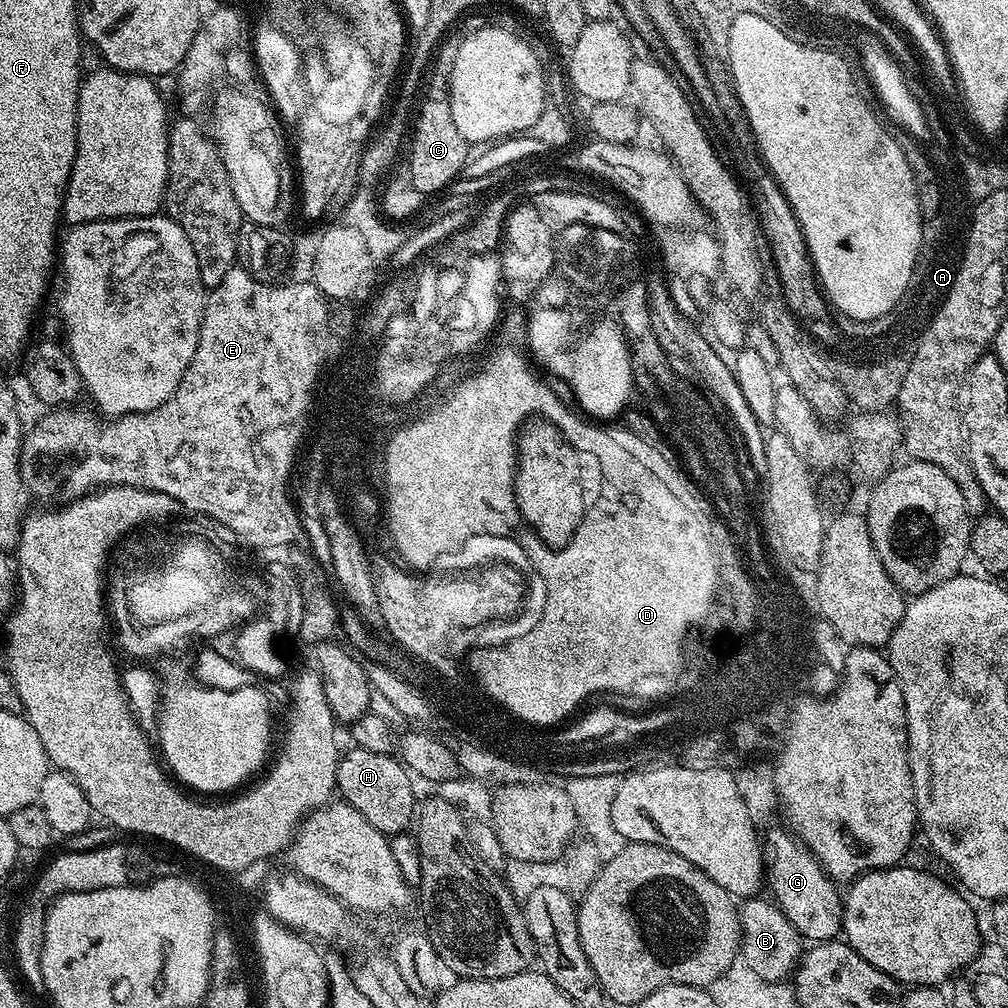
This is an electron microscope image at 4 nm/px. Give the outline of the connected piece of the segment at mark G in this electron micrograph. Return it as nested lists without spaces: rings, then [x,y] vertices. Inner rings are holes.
[[[783,827],[772,828],[768,837],[762,840],[762,859],[766,865],[766,888],[769,888],[771,899],[776,907],[782,910],[788,921],[799,930],[801,937],[808,942],[823,942],[834,940],[841,935],[844,919],[844,906],[841,889],[834,883],[832,877],[827,876],[819,860],[796,839],[791,831]]]

